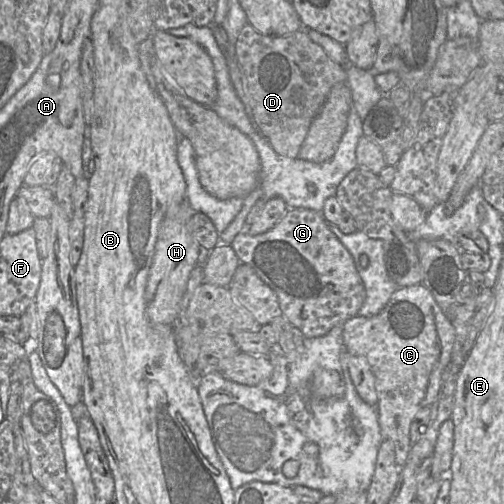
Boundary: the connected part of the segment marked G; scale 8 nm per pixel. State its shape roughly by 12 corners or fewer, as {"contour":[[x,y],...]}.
{"contour":[[288,209],[230,246],[305,338],[358,315],[351,254],[321,213]]}

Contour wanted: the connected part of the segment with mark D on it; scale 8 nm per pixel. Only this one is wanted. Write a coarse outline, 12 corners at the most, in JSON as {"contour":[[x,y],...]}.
{"contour":[[306,30],[235,43],[251,121],[297,158],[347,70]]}

